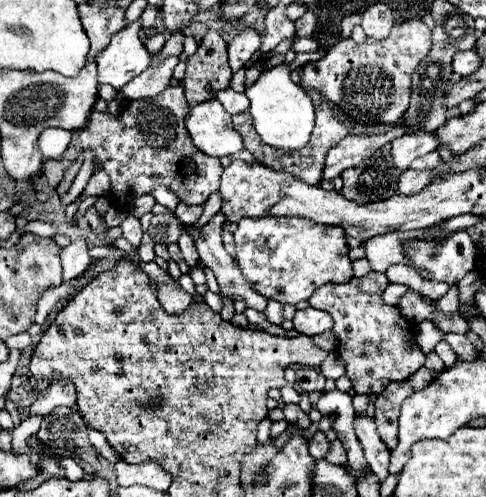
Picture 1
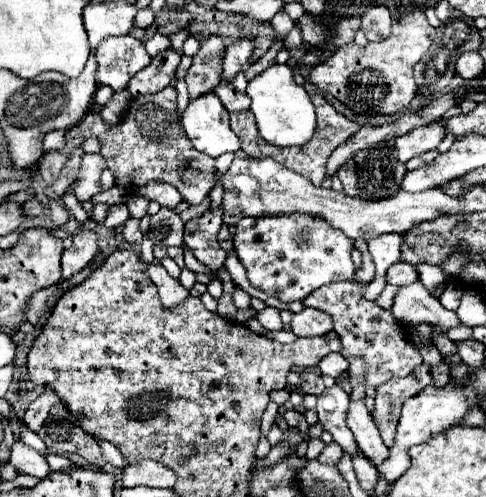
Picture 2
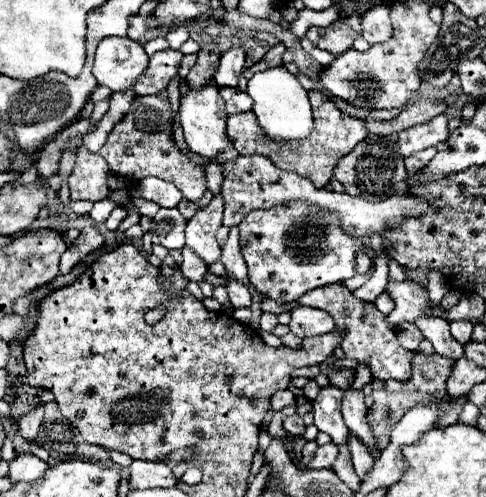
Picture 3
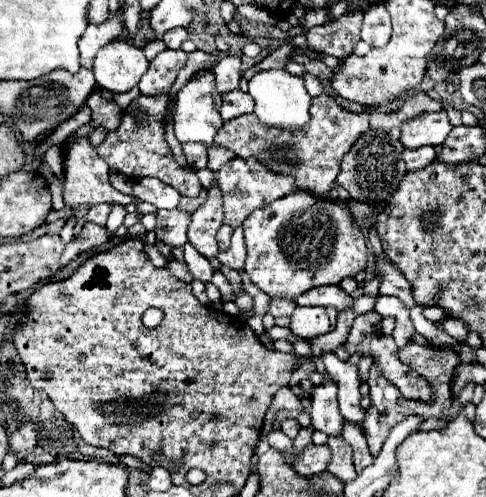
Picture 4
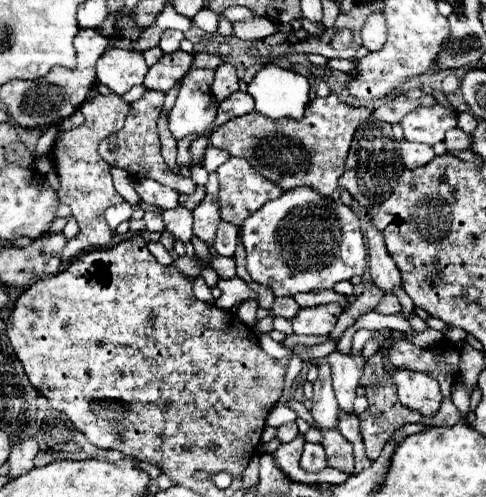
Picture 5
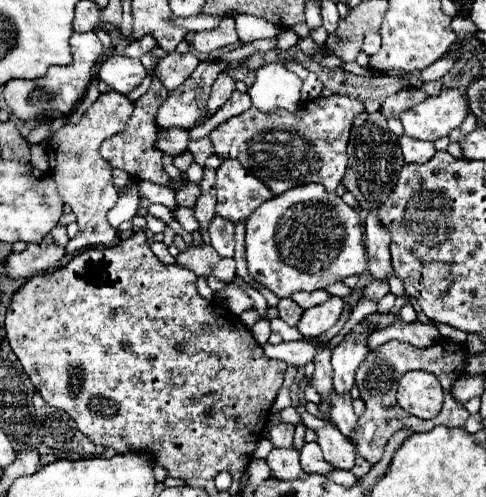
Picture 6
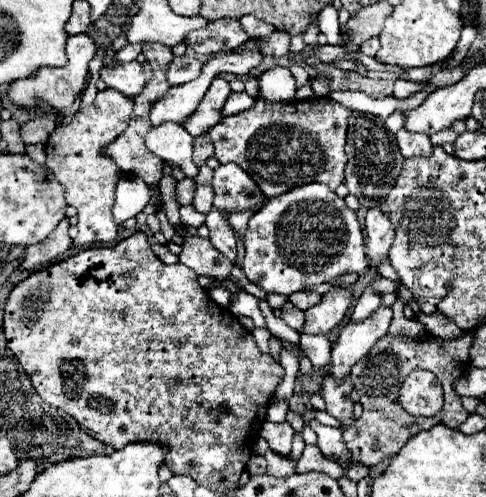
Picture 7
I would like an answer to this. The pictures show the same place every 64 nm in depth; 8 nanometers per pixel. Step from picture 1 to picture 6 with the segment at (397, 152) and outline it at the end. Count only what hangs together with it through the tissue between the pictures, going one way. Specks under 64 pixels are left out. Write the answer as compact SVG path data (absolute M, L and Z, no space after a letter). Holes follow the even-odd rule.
M440 90L438 96L430 96L400 116L404 132L420 140L438 140L450 130L458 128L468 114L468 96L458 90Z

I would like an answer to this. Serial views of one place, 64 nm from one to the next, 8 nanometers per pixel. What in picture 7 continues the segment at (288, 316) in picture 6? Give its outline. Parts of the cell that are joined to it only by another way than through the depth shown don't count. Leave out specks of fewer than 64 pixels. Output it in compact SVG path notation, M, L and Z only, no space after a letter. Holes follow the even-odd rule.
M286 302L282 306L282 316L280 316L290 328L294 328L296 332L302 332L302 326L304 326L304 312L298 310L294 304Z

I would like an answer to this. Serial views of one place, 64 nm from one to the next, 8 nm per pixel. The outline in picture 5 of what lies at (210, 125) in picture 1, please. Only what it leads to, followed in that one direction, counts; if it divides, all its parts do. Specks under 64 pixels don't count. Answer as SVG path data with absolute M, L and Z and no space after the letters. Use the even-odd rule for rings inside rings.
M210 68L190 70L184 76L180 92L178 92L178 98L176 98L174 106L172 106L172 110L168 112L168 128L170 128L170 132L172 132L172 136L176 140L182 140L192 132L204 132L214 122L218 104L216 104L216 100L212 96L212 90L210 90L212 82L214 82L214 70L210 70Z

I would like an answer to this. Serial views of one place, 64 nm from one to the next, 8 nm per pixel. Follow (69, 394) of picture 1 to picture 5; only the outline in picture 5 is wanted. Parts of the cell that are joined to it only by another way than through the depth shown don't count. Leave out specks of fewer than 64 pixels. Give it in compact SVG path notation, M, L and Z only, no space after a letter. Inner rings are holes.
M24 440L24 442L18 442L14 444L12 448L12 454L8 458L8 464L10 464L10 472L8 472L8 478L12 480L14 476L20 476L24 472L30 472L34 468L34 458L38 454L38 444L36 442L30 442L30 440Z

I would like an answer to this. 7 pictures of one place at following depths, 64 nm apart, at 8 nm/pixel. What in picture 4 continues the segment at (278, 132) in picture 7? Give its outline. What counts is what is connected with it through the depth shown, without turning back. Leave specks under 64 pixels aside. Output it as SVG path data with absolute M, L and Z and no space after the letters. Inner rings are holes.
M322 94L312 98L310 122L300 132L284 132L282 128L264 128L254 114L244 114L226 122L216 134L216 144L230 148L238 158L256 158L262 164L280 170L284 164L290 166L290 176L310 192L328 196L344 154L352 148L362 132L368 130L368 112L356 114L344 110L332 96Z

